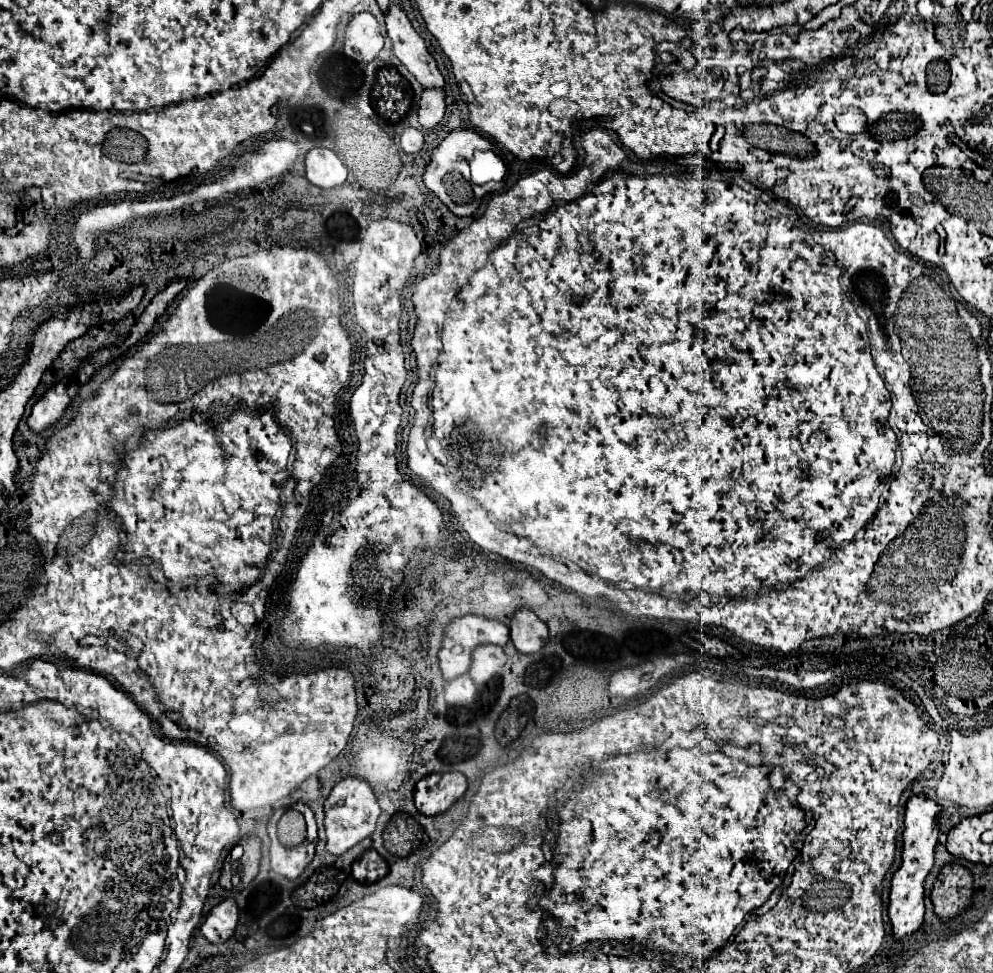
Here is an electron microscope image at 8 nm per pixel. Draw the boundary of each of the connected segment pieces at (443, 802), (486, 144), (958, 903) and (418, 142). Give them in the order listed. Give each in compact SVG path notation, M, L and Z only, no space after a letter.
M432 773L414 787L414 803L422 815L446 813L468 789L468 781L462 773Z
M456 129L452 131L432 153L432 161L426 167L424 173L424 185L458 217L474 217L484 195L490 191L496 191L498 185L474 185L468 181L470 177L470 169L468 163L474 155L474 151L488 151L492 149L492 143L488 139L484 139L482 135L478 135L476 131L468 131L468 129Z
M946 865L936 883L934 891L930 895L934 911L940 919L954 919L968 911L972 905L974 885L972 885L972 873L960 865Z
M408 127L404 133L402 133L402 149L408 153L408 155L416 155L416 153L420 153L420 149L422 149L422 145L424 145L424 137L422 137L422 133L418 131L418 129L414 129L414 127Z

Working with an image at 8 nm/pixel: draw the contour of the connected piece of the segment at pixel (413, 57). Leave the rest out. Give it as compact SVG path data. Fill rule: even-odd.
M392 3L390 11L384 17L388 37L394 43L394 55L402 61L402 65L418 79L422 87L442 89L444 79L440 75L440 69L428 53L424 39L414 31L406 13L396 3Z

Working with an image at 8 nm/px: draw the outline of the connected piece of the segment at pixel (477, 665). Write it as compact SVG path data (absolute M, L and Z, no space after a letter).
M480 645L472 653L472 667L470 667L470 677L472 681L482 687L486 685L492 677L496 677L506 663L504 649L498 645Z

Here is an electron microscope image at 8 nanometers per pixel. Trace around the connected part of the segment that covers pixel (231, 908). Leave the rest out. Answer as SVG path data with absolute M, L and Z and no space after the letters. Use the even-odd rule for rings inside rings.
M224 899L208 913L200 931L210 943L218 945L228 941L234 935L236 923L238 923L238 907L234 899Z

